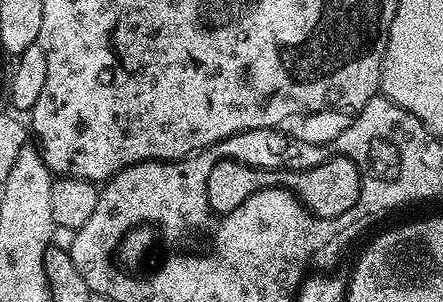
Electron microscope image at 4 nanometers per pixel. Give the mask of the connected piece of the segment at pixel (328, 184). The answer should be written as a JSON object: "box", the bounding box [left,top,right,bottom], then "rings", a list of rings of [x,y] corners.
{"box":[209,156,361,219],"rings":[[[332,156],[325,162],[307,170],[257,169],[233,159],[219,160],[209,177],[209,199],[220,215],[235,212],[243,200],[254,190],[266,190],[272,186],[284,186],[292,192],[315,217],[333,219],[347,212],[359,200],[361,187],[360,168],[345,157]]]}

